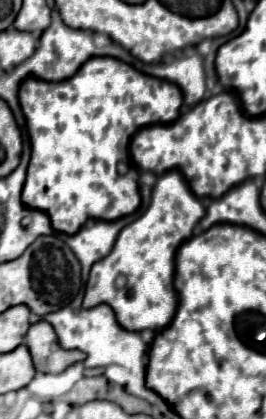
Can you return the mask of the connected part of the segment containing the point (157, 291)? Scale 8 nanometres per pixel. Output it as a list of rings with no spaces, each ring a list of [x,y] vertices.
[[[170,170],[170,172],[162,174],[154,186],[152,202],[150,202],[148,210],[138,220],[128,224],[118,234],[112,252],[92,266],[90,282],[88,282],[86,294],[84,294],[84,308],[108,304],[114,310],[118,324],[130,332],[140,332],[146,328],[158,332],[158,330],[162,330],[162,326],[168,326],[170,318],[174,318],[174,310],[178,306],[178,296],[174,294],[174,254],[176,254],[178,246],[182,246],[182,242],[192,238],[194,226],[204,216],[206,216],[206,208],[200,204],[196,194],[190,190],[190,186],[182,178],[182,174],[178,174],[178,170]]]

